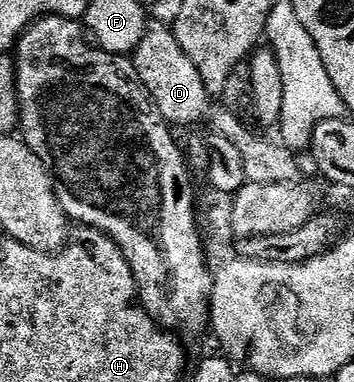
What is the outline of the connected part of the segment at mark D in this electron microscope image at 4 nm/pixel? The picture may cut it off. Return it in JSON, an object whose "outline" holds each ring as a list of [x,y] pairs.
{"outline":[[[152,22],[147,32],[141,37],[141,43],[135,47],[133,62],[137,69],[137,77],[150,93],[151,100],[157,105],[168,124],[181,123],[187,127],[190,123],[199,123],[211,115],[212,92],[208,91],[205,81],[201,81],[201,73],[197,73],[197,65],[189,61],[185,49],[177,41],[174,30],[170,26]]]}

